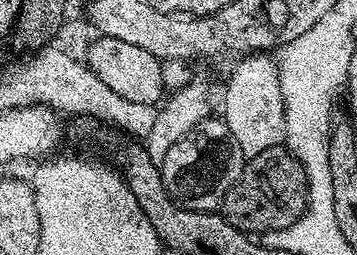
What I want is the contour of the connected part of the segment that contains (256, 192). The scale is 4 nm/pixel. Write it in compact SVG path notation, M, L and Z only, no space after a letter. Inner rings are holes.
M280 146L264 150L244 163L243 173L225 194L221 215L237 230L248 234L262 234L293 226L293 222L303 216L306 208L305 170L286 147Z

